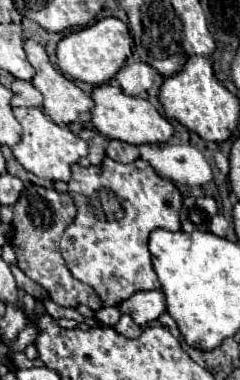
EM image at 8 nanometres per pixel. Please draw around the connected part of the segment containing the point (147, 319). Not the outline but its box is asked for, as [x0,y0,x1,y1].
[118,290,166,328]

